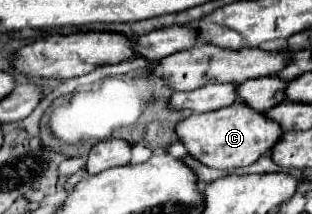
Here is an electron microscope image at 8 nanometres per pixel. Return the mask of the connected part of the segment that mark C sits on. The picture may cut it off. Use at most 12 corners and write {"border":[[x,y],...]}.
{"border":[[244,101],[190,115],[176,133],[214,169],[252,165],[282,127]]}

